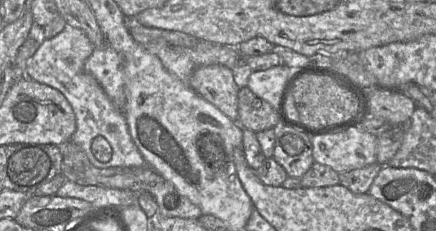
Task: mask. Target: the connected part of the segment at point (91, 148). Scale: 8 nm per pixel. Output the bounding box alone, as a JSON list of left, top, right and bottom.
[26,25,148,169]

